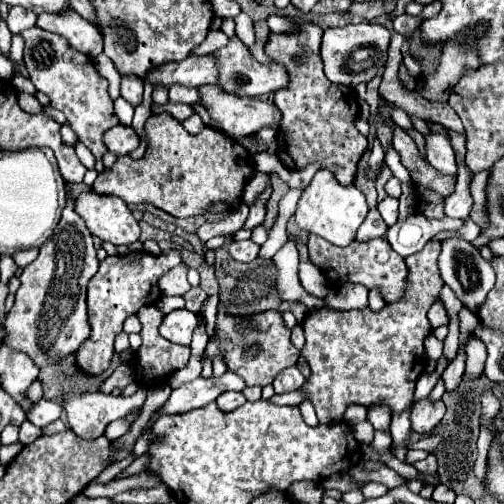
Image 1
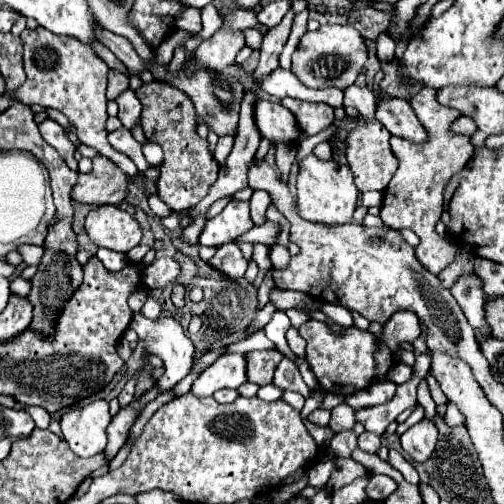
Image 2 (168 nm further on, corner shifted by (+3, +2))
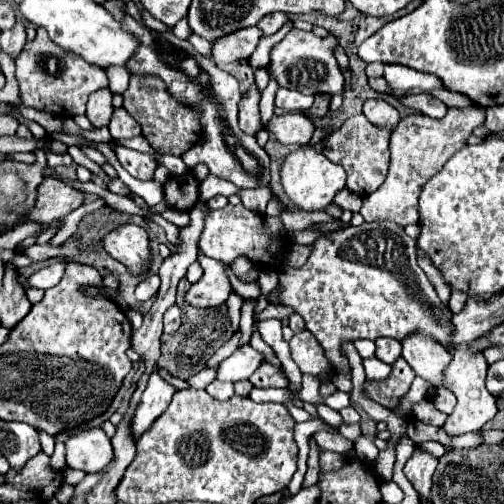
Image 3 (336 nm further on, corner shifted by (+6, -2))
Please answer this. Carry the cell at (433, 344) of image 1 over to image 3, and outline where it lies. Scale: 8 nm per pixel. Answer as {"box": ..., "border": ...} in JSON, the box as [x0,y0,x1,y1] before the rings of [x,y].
{"box":[375,337,401,365],"border":[[[379,337],[379,339],[375,341],[375,345],[377,345],[377,357],[379,357],[383,363],[393,365],[393,363],[397,361],[397,357],[401,355],[401,343],[399,343],[399,341]]]}

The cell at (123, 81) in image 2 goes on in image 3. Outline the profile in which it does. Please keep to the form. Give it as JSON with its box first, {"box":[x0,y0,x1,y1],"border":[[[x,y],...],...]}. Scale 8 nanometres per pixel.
{"box":[87,89,113,127],"border":[[[99,89],[91,93],[87,103],[87,117],[95,127],[109,125],[109,117],[113,113],[113,93],[111,89]]]}

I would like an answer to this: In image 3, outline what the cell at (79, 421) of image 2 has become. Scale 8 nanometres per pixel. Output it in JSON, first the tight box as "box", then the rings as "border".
{"box":[65,427,113,473],"border":[[[77,427],[65,441],[67,465],[85,473],[101,471],[113,457],[109,437],[101,427]]]}

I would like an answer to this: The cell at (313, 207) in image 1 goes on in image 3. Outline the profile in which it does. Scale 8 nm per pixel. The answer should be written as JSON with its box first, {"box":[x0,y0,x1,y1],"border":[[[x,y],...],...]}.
{"box":[281,147,345,211],"border":[[[311,147],[297,149],[287,155],[283,169],[281,169],[281,183],[293,205],[301,211],[325,211],[333,205],[335,195],[345,189],[345,169],[341,165],[329,161],[323,153],[317,153]]]}

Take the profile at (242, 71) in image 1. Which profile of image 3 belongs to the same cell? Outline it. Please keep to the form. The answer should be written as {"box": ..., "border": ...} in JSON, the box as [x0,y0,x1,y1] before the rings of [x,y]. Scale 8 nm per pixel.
{"box":[275,87,315,111],"border":[[[279,87],[277,95],[275,95],[275,107],[285,109],[285,111],[305,111],[313,105],[315,97],[313,95],[303,95],[303,93],[295,93],[291,89]]]}

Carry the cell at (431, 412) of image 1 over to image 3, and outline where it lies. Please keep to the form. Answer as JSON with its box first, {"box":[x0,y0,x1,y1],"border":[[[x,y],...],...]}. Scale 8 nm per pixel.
{"box":[405,447,437,499],"border":[[[421,447],[413,449],[413,455],[405,463],[405,475],[413,483],[413,487],[419,493],[419,499],[429,499],[431,489],[431,475],[437,467],[437,457],[429,451],[423,451]]]}

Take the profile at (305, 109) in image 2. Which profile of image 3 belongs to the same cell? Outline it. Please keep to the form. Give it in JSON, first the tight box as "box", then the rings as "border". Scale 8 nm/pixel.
{"box":[307,95,329,119],"border":[[[327,95],[325,97],[317,97],[315,103],[313,103],[313,107],[307,111],[307,117],[311,117],[311,119],[325,117],[327,111],[329,111],[329,97]]]}

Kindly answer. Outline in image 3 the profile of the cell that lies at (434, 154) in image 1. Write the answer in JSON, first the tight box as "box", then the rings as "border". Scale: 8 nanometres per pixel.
{"box":[363,99,401,131],"border":[[[367,99],[363,103],[363,113],[377,127],[387,127],[391,131],[401,121],[399,111],[393,105],[389,105],[387,101],[383,101],[383,99]]]}

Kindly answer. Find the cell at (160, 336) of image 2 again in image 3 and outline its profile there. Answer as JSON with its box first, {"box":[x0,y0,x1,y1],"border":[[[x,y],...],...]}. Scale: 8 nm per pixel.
{"box":[131,373,177,439],"border":[[[159,373],[151,375],[147,389],[141,397],[141,403],[131,419],[131,433],[135,439],[139,439],[141,433],[145,433],[145,429],[151,427],[151,423],[169,407],[169,401],[175,391],[177,387],[165,381]]]}

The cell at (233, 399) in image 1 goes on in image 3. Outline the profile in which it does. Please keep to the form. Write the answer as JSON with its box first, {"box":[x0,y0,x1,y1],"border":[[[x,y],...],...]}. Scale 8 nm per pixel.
{"box":[205,379,235,401],"border":[[[215,379],[213,383],[209,383],[205,391],[207,391],[211,397],[219,399],[219,401],[221,401],[221,399],[225,401],[225,399],[229,399],[229,397],[233,397],[233,395],[235,395],[235,393],[233,393],[233,385],[231,385],[231,383],[221,383],[221,381],[217,381],[217,379]]]}

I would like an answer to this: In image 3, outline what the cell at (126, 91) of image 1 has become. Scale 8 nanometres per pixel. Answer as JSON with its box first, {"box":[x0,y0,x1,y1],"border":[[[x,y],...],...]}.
{"box":[109,107,141,141],"border":[[[119,107],[119,109],[113,111],[111,123],[109,123],[109,131],[111,131],[111,137],[115,141],[133,139],[133,137],[141,135],[141,125],[123,107]]]}

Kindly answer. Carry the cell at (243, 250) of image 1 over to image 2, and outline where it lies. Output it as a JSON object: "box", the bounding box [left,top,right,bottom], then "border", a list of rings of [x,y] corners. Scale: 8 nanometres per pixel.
{"box":[208,243,246,281],"border":[[[228,243],[228,245],[222,245],[216,255],[208,261],[210,267],[214,267],[216,271],[220,271],[224,277],[228,277],[230,281],[238,281],[244,277],[246,273],[246,259],[242,257],[242,251],[238,249],[236,243]]]}

